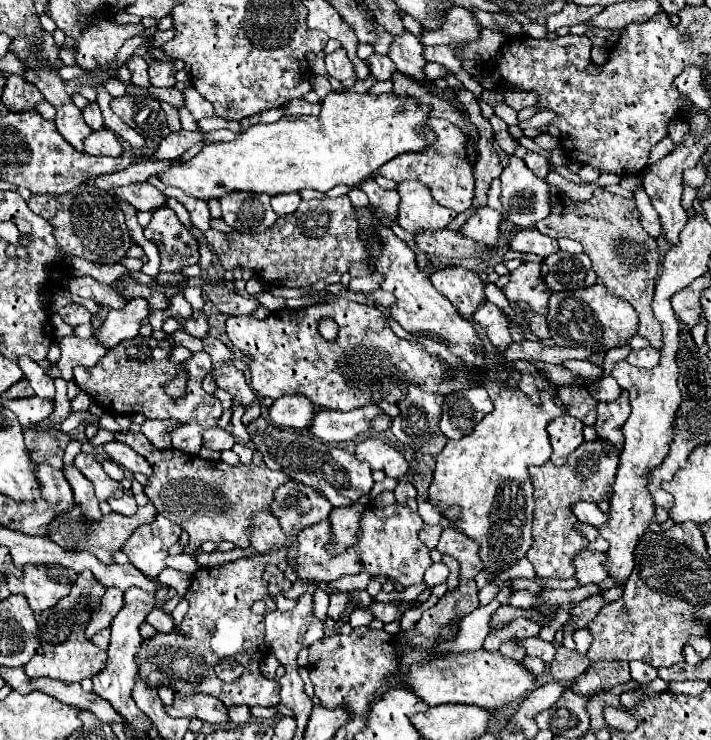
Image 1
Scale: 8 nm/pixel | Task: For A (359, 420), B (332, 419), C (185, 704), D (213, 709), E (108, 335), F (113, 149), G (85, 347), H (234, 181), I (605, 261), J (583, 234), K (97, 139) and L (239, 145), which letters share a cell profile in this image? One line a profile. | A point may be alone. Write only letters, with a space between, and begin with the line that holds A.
A B
C D
E
F K
G
H L
I J

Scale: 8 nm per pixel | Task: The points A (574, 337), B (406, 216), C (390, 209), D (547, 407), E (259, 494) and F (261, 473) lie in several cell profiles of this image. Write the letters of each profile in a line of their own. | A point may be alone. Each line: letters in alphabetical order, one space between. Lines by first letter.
A
B
C
D
E F

